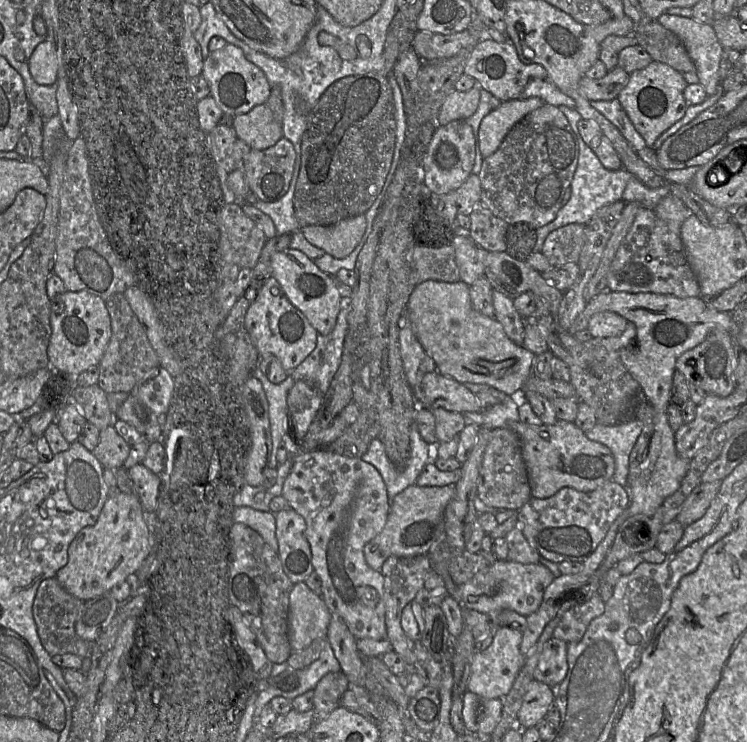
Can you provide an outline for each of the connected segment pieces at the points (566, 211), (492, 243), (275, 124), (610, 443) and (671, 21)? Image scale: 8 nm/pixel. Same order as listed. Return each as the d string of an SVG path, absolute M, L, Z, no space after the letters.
M560 105L558 108L567 117L569 124L571 125L577 138L579 145L578 163L570 186L570 199L562 206L556 218L552 222L536 229L537 240L533 249L534 252L542 251L543 244L547 236L552 231L568 224L586 225L595 217L601 208L610 203L621 200L625 187L629 179L633 176L623 167L616 171L606 169L593 150L585 143L580 135L578 129L578 122L580 119L582 119L580 113L575 108L570 108L565 105Z
M482 201L475 204L469 217L469 237L478 247L491 252L506 251L507 222L495 216Z
M267 104L234 116L233 128L240 140L256 150L267 149L283 137L282 121L276 119Z
M632 419L614 426L599 423L585 433L587 438L607 446L614 457L615 471L612 480L622 487L627 485L629 455L641 434L643 423Z
M667 12L660 15L657 20L682 41L695 64L699 83L704 87L707 95L715 94L720 84L720 59L724 47L719 42L713 27L693 17Z

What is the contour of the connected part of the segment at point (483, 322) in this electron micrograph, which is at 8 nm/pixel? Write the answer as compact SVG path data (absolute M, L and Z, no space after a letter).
M428 280L422 282L415 286L409 297L406 318L426 353L435 361L440 374L463 384L487 384L509 396L519 396L525 381L532 374L535 355L523 345L515 344L509 339L499 321L489 318L473 308L469 287L462 281L447 283Z

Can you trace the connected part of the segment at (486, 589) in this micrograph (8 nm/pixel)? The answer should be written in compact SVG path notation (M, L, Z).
M496 560L468 582L458 585L457 602L465 610L489 614L495 610L510 609L526 617L540 607L544 592L554 579L554 574L540 563L522 564L511 560Z

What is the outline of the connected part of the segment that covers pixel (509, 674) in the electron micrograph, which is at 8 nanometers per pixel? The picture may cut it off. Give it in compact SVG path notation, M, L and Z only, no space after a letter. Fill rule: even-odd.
M493 624L492 632L491 645L485 650L475 652L467 682L467 691L475 693L480 699L503 699L511 690L523 666L523 657L520 653L523 633L509 627L494 628Z

